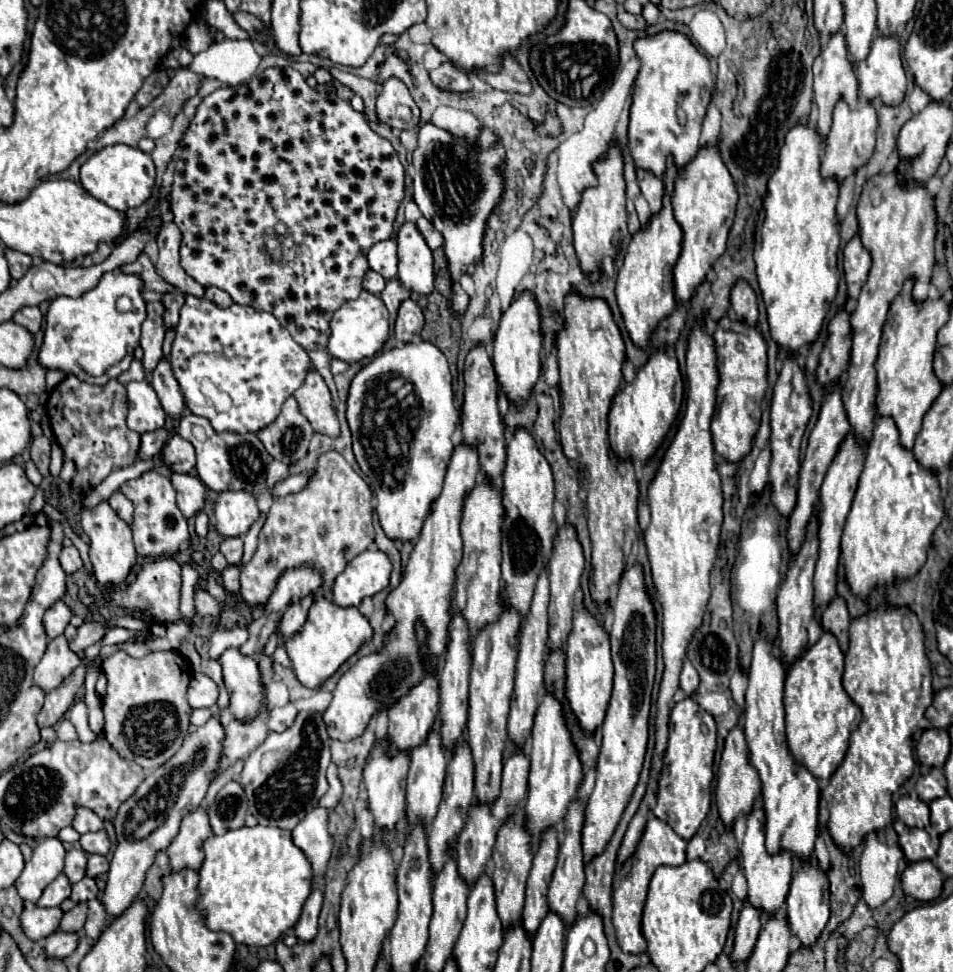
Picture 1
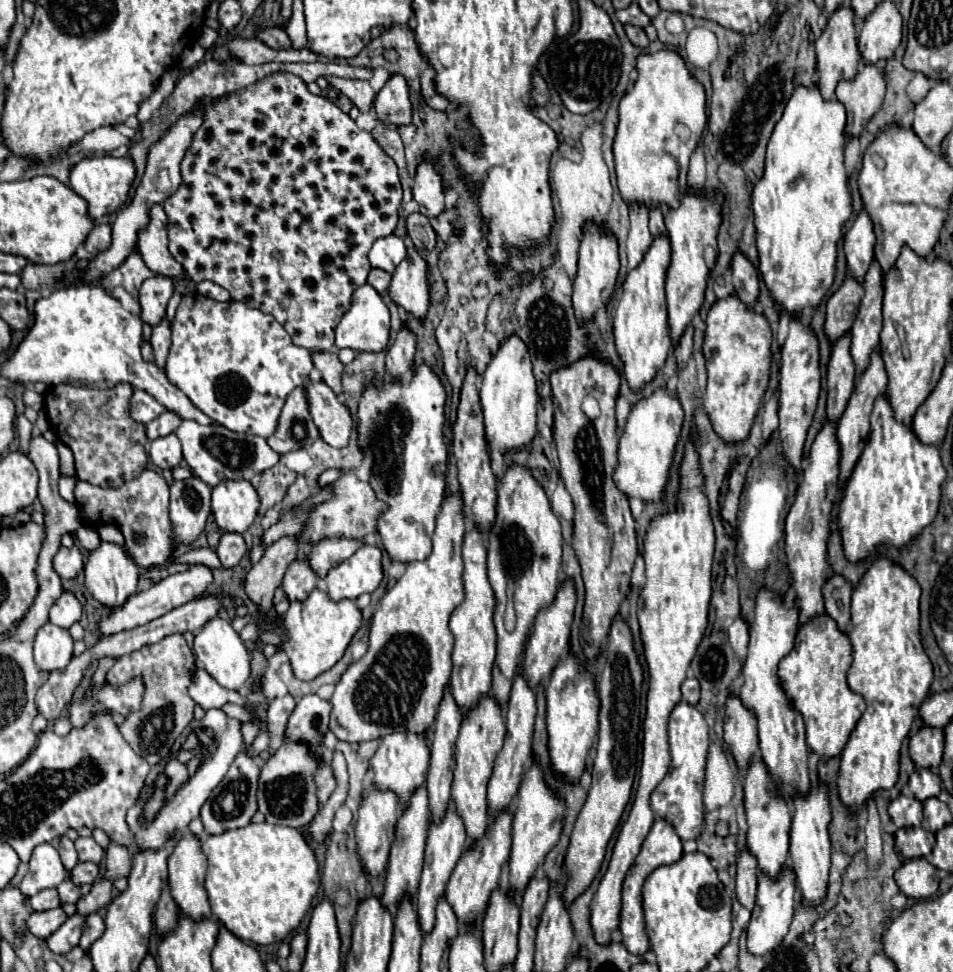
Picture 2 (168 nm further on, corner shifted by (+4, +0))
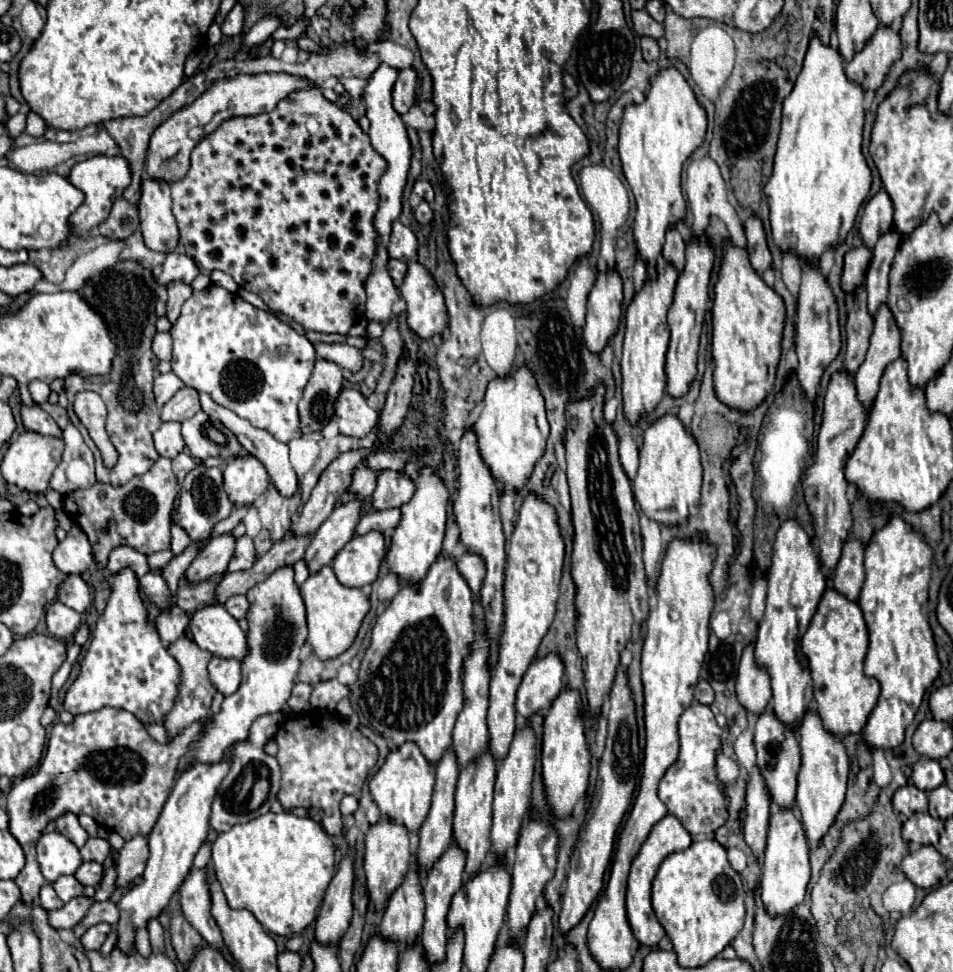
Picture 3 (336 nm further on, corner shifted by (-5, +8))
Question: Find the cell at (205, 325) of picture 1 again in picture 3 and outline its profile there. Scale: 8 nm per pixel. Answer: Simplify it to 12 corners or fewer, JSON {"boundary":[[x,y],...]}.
{"boundary":[[220,286],[184,302],[172,372],[288,444],[308,338]]}

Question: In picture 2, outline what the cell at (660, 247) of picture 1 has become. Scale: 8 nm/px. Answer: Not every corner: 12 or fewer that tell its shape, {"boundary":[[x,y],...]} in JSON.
{"boundary":[[657,236],[629,270],[615,308],[615,346],[633,390],[671,352]]}

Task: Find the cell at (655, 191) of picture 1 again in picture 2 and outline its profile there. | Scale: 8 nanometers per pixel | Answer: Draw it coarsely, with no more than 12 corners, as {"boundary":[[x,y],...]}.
{"boundary":[[661,208],[649,210],[649,230],[653,236],[665,234]]}

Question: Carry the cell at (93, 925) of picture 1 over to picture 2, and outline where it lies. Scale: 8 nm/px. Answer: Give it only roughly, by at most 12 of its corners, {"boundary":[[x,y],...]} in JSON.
{"boundary":[[89,914],[83,926],[79,946],[89,946],[105,930],[103,918]]}

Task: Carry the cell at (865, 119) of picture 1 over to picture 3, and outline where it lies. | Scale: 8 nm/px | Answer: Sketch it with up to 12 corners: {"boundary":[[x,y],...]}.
{"boundary":[[878,26],[846,64],[864,90],[882,86],[902,40],[892,26]]}

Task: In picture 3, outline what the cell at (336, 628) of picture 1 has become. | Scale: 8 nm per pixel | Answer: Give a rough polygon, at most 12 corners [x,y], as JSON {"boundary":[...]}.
{"boundary":[[330,566],[300,590],[308,642],[322,660],[354,642],[370,610]]}

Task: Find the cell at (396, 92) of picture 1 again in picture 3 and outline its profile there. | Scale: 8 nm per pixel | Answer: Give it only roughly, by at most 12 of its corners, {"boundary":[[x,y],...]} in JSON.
{"boundary":[[400,70],[394,108],[406,114],[416,100],[416,72]]}

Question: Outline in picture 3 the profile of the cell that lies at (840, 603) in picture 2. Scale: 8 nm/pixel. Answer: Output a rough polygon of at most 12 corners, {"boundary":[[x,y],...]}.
{"boundary":[[848,538],[832,586],[858,600],[864,584],[864,546]]}

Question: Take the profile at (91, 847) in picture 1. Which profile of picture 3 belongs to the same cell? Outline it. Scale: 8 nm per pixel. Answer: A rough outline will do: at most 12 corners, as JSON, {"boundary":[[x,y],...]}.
{"boundary":[[90,838],[80,854],[86,862],[104,862],[110,844],[104,838]]}

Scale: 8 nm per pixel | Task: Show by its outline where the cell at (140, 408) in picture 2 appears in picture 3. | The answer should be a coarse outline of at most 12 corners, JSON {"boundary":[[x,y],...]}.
{"boundary":[[174,372],[154,378],[154,396],[162,408],[184,382]]}

